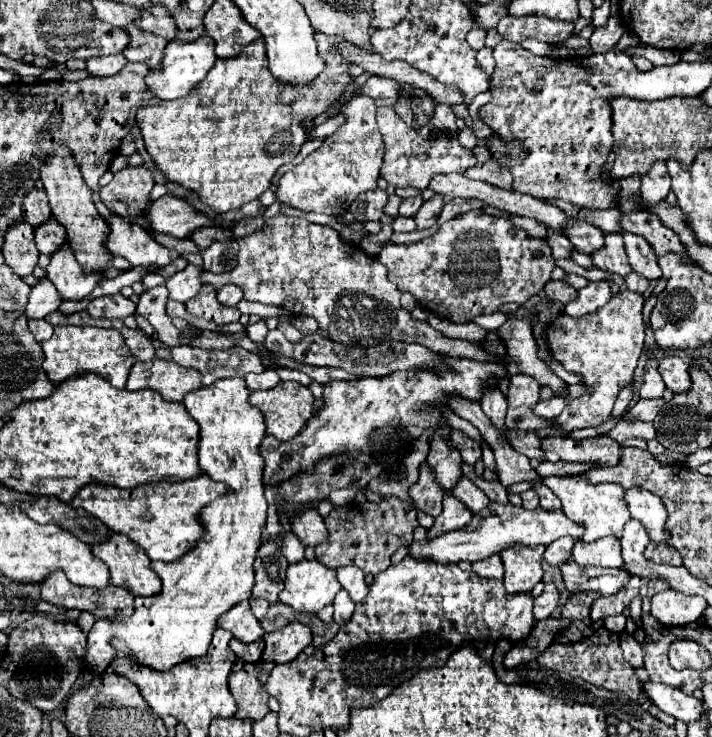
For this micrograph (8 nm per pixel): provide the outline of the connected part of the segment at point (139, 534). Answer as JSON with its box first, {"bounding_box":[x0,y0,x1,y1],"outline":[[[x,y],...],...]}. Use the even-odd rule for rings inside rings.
{"bounding_box":[71,474,225,562],"outline":[[[205,474],[185,482],[155,482],[135,486],[131,490],[121,490],[115,486],[107,488],[107,484],[87,484],[79,494],[73,496],[71,506],[99,516],[99,520],[113,532],[129,536],[147,552],[151,560],[175,562],[185,552],[189,552],[203,534],[203,528],[197,522],[201,508],[207,506],[213,498],[223,496],[225,492],[225,484],[213,482]]]}

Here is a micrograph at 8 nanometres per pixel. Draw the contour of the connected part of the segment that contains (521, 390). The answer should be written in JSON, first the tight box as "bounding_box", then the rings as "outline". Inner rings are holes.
{"bounding_box":[507,374,539,408],"outline":[[[517,374],[511,376],[511,384],[509,384],[509,392],[507,392],[507,400],[511,408],[517,406],[529,406],[533,408],[539,402],[539,382],[531,380],[531,376],[527,374]]]}

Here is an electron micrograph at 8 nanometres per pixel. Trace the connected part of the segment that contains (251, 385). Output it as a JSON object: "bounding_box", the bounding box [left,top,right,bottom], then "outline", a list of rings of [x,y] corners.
{"bounding_box":[245,370,279,392],"outline":[[[265,370],[261,374],[247,374],[245,376],[245,384],[249,388],[249,392],[255,392],[255,390],[269,390],[273,386],[279,384],[279,376],[275,370]]]}

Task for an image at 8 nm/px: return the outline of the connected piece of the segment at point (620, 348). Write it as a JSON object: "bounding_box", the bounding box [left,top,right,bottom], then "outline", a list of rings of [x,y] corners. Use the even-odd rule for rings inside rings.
{"bounding_box":[545,290,643,432],"outline":[[[621,290],[603,308],[599,308],[599,312],[591,316],[571,318],[561,313],[546,326],[545,333],[551,356],[561,362],[567,372],[579,374],[581,384],[587,388],[583,396],[567,404],[567,408],[551,420],[557,430],[573,432],[579,428],[599,426],[609,420],[615,398],[619,390],[631,382],[633,370],[637,368],[637,360],[643,352],[643,302],[643,294]]]}

